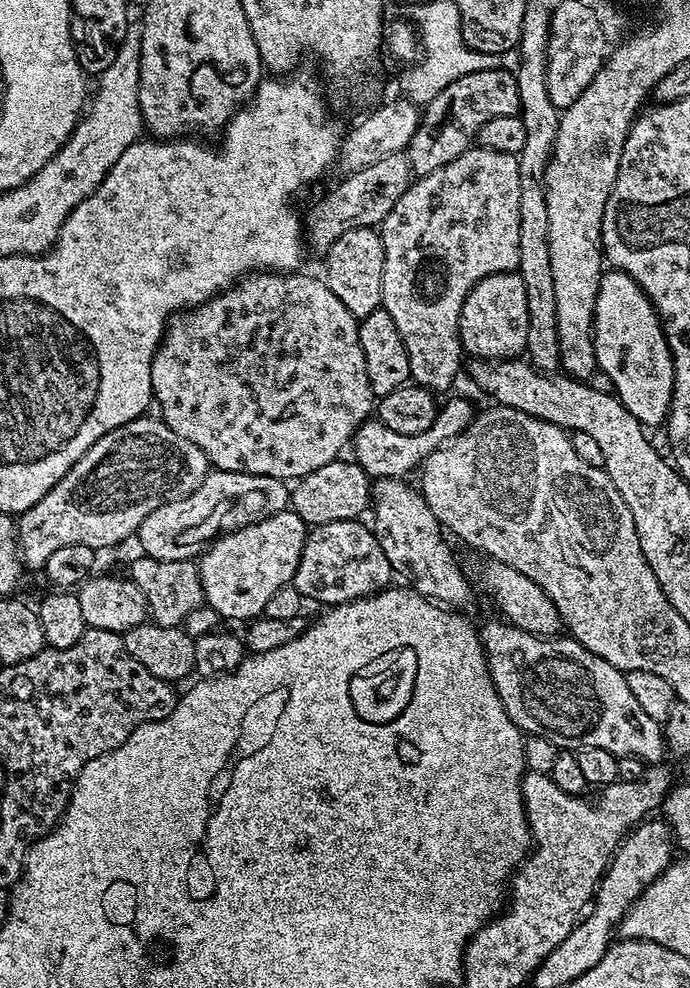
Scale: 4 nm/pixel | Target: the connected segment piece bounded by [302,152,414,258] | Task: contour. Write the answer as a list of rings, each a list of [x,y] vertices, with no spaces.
[[[404,152],[390,154],[387,158],[381,158],[366,170],[349,172],[343,177],[341,184],[336,184],[312,209],[306,212],[306,223],[302,228],[302,236],[307,247],[312,248],[320,255],[327,257],[330,246],[338,242],[346,230],[358,230],[359,228],[376,228],[384,223],[386,214],[394,210],[394,202],[406,194],[406,190],[412,184],[414,173],[407,155]]]

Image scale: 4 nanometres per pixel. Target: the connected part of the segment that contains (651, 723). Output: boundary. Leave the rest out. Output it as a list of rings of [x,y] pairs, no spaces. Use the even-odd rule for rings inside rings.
[[[488,620],[484,625],[479,625],[480,641],[488,657],[490,678],[498,690],[498,698],[508,717],[518,725],[521,732],[529,737],[541,732],[550,743],[557,744],[555,747],[560,750],[597,748],[609,751],[617,758],[632,756],[645,762],[665,759],[661,721],[650,718],[650,714],[638,706],[634,694],[630,694],[630,686],[626,686],[623,672],[610,666],[610,662],[598,658],[598,654],[586,650],[577,640],[535,636],[496,620]]]

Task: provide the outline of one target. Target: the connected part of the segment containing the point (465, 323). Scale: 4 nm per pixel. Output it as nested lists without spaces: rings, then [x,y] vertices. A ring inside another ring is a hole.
[[[518,271],[499,272],[482,278],[468,291],[460,305],[460,347],[477,360],[516,358],[527,346],[526,287]]]

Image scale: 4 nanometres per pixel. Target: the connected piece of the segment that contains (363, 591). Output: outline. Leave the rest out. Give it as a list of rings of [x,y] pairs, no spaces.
[[[343,520],[318,524],[309,531],[302,546],[302,558],[298,562],[298,570],[294,574],[291,587],[296,588],[305,601],[312,603],[313,600],[316,604],[324,604],[320,606],[335,606],[382,592],[393,583],[393,580],[392,567],[386,558],[386,553],[382,551],[382,546],[378,546],[376,533],[367,523],[360,520]]]

